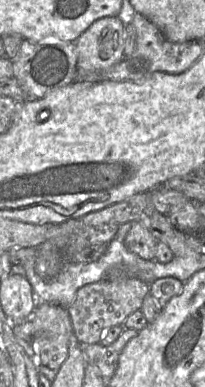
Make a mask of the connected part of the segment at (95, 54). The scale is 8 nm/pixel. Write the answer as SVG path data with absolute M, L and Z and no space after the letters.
M118 16L93 22L74 42L78 71L100 72L124 57L124 25Z

